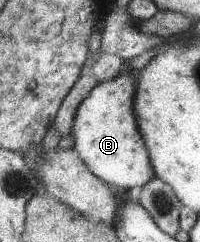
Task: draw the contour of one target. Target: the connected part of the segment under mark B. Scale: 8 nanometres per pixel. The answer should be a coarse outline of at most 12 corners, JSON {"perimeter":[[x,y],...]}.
{"perimeter":[[139,71],[101,81],[76,111],[73,149],[128,191],[156,175],[136,116]]}

